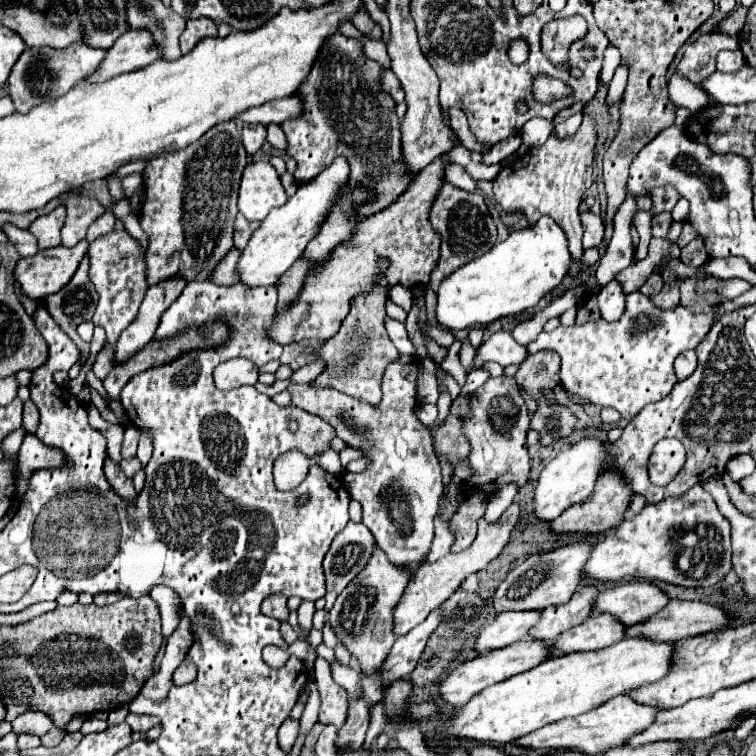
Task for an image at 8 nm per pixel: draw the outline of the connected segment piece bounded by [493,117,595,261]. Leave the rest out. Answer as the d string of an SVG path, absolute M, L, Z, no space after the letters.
M585 117L579 131L567 139L555 139L553 135L539 147L531 147L523 157L509 161L497 179L493 181L495 201L503 211L519 209L527 215L529 225L541 215L553 217L569 235L569 247L575 261L579 261L581 247L581 223L579 205L589 185L593 183L593 155L595 155L595 127L593 119Z

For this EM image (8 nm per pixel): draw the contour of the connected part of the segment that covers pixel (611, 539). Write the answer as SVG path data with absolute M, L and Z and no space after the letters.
M695 485L691 487L687 493L683 493L681 497L667 497L663 499L661 503L651 503L651 505L645 505L643 511L631 519L625 519L619 529L613 533L613 535L607 535L603 541L599 541L591 553L591 559L585 563L585 573L597 581L629 581L629 579L653 579L653 581L667 581L667 583L675 583L675 585L683 585L683 587L711 587L715 583L719 583L727 571L731 569L731 537L729 537L729 531L731 531L731 523L727 517L723 517L717 509L717 503L713 501L713 497L701 487L701 485Z

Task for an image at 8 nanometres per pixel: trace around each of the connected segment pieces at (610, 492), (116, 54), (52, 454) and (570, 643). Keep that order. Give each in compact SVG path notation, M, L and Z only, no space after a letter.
M607 471L599 479L593 495L587 497L583 503L575 503L567 511L563 511L563 515L559 515L555 521L551 521L551 529L555 533L577 533L577 535L583 535L583 537L595 535L595 533L605 533L607 529L617 527L623 521L623 515L625 515L633 495L635 493L625 483L621 471Z
M129 29L119 37L119 41L113 43L113 47L107 53L107 59L103 59L103 67L95 75L91 75L93 81L105 81L119 73L143 69L151 65L153 61L161 59L159 45L155 43L151 31L147 29Z
M25 433L21 451L19 451L19 479L15 483L17 487L17 499L27 491L27 479L37 469L49 469L59 467L65 463L65 455L57 447L49 447L41 443L35 435Z
M607 613L591 615L581 625L573 627L571 631L565 631L559 635L555 643L557 653L571 653L571 651L593 651L603 649L613 643L619 643L625 637L625 625L615 617Z

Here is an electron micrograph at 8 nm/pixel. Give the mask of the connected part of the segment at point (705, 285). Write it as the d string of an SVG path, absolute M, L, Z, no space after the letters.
M709 277L697 285L697 291L719 291L723 298L729 300L744 294L751 288L752 284L739 278L720 280L714 277Z

